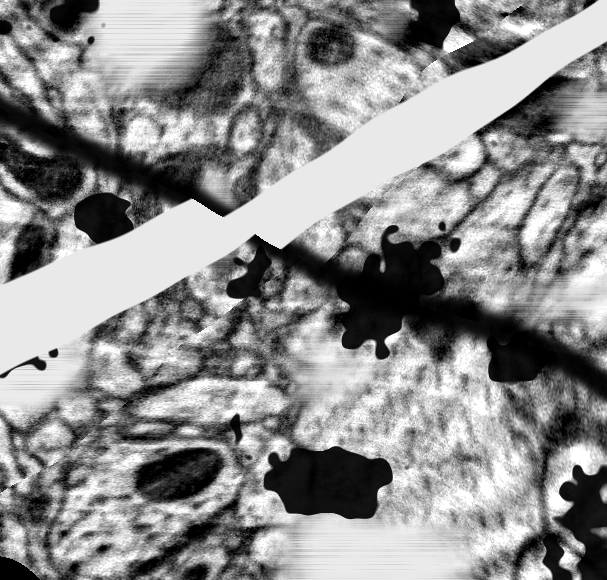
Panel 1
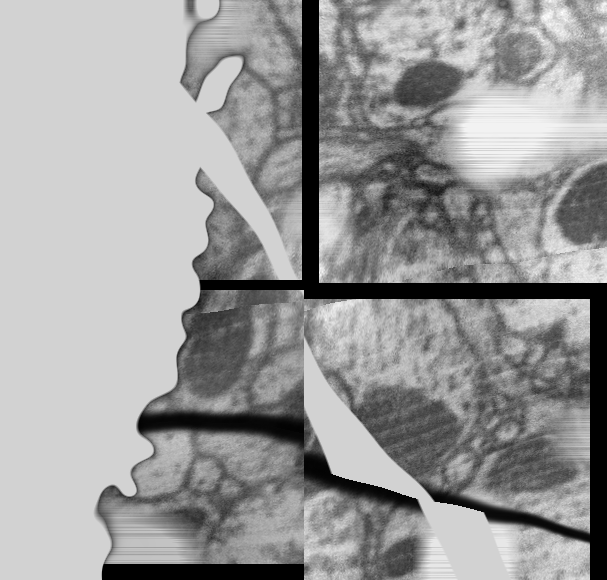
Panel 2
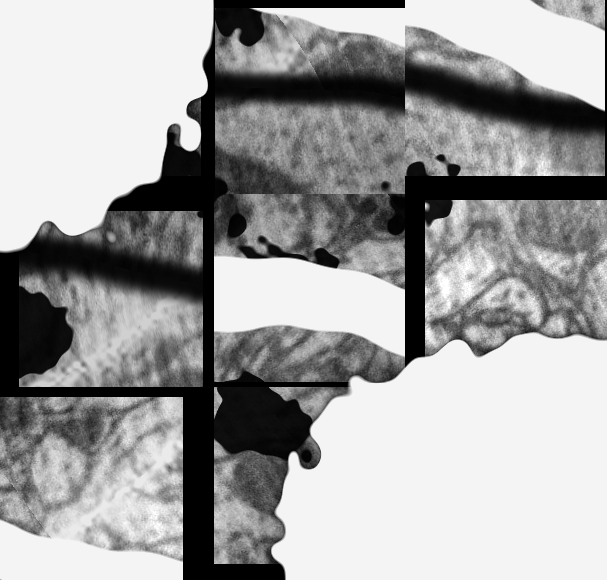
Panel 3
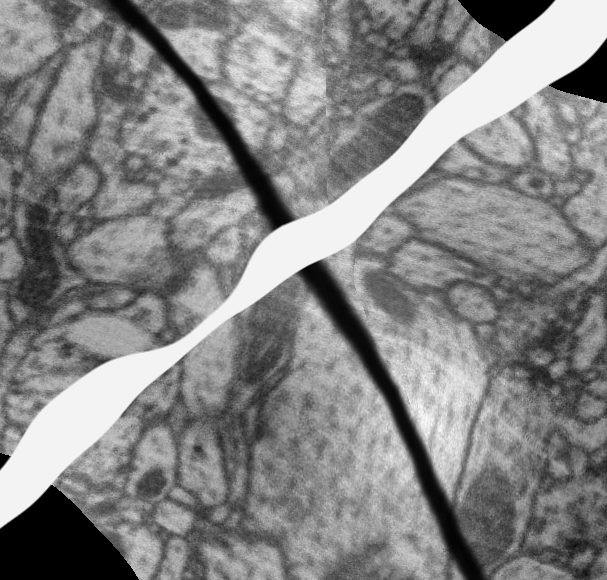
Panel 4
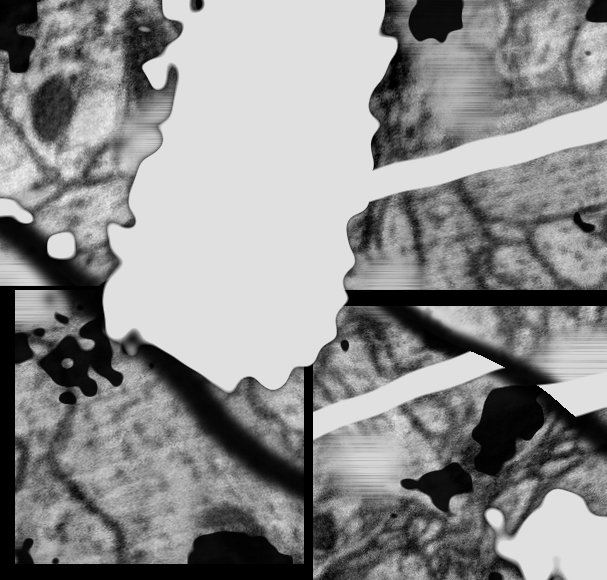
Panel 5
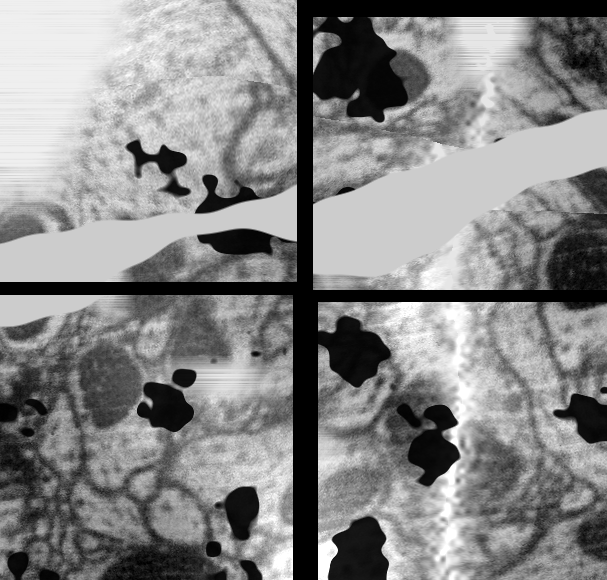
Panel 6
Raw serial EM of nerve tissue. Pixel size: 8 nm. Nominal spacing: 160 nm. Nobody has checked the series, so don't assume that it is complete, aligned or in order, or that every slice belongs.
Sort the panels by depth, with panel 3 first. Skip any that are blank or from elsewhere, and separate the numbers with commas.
3, 4, 5, 1, 6, 2

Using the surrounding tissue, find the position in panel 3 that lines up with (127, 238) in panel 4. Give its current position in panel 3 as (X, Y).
(59, 491)

